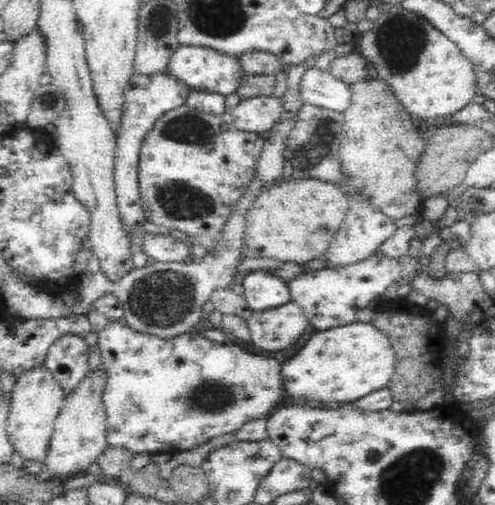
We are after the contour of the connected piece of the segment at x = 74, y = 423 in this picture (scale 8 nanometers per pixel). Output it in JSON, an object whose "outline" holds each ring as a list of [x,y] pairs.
{"outline":[[[102,366],[96,371],[89,371],[65,401],[57,419],[54,421],[54,432],[50,446],[43,460],[44,474],[53,477],[71,477],[87,473],[92,463],[105,451],[106,440],[106,408],[102,400],[106,375]]]}

